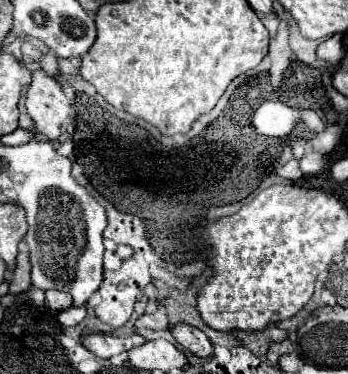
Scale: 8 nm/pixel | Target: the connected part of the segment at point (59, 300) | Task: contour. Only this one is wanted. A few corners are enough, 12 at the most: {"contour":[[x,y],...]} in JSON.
{"contour":[[46,291],[46,307],[64,311],[72,307],[72,295]]}

